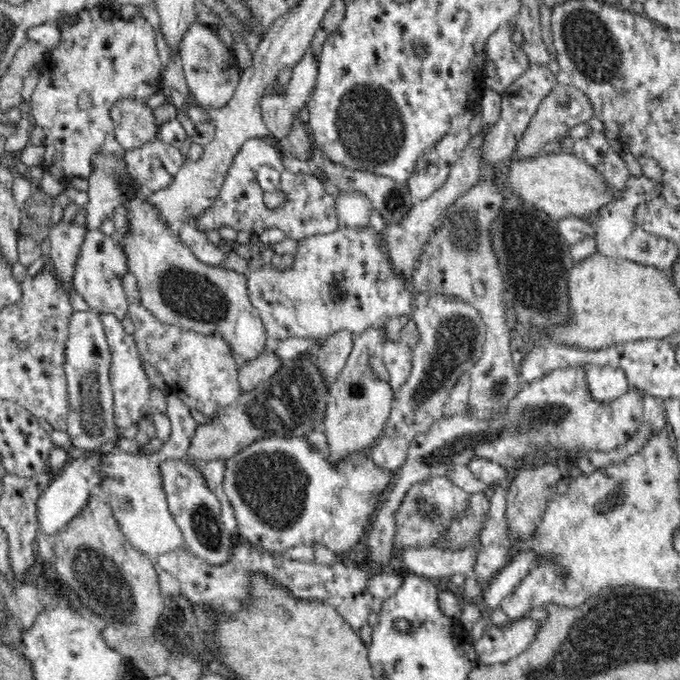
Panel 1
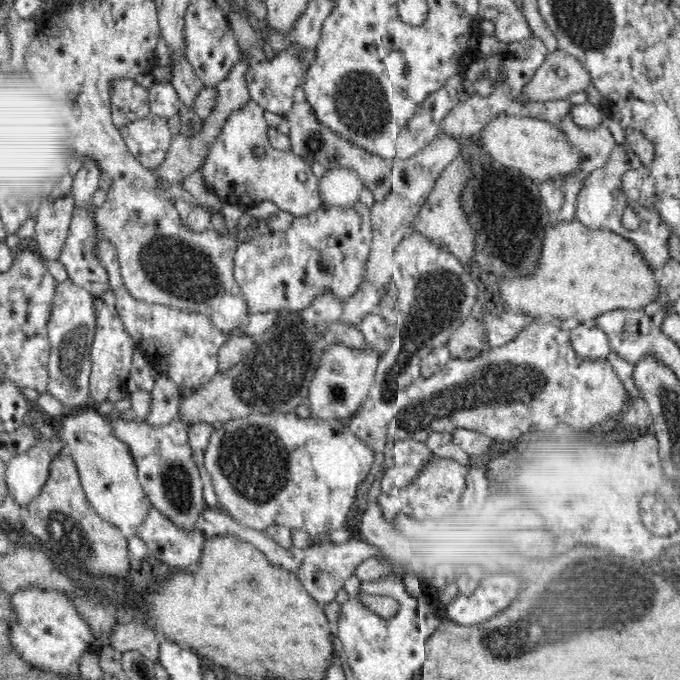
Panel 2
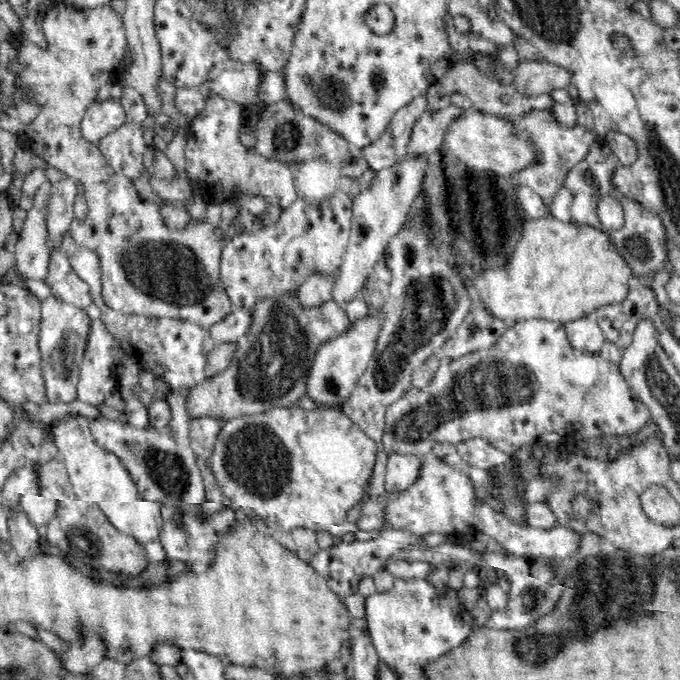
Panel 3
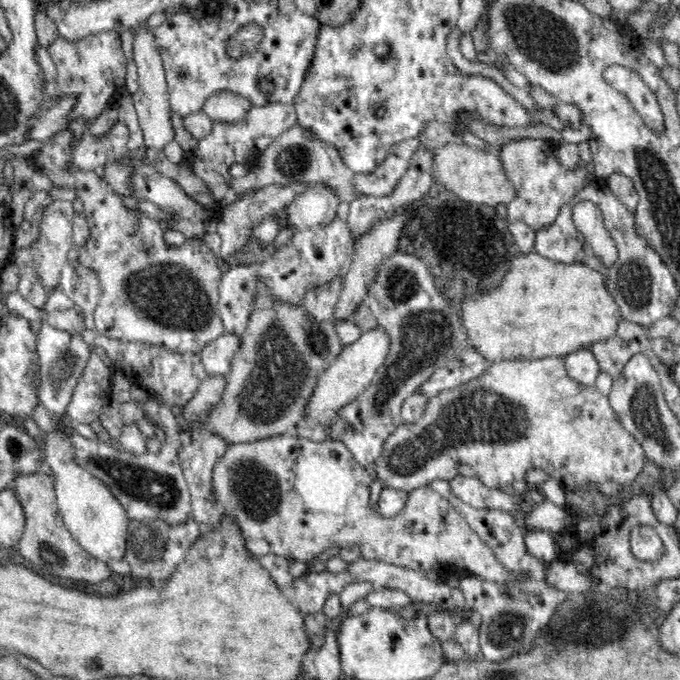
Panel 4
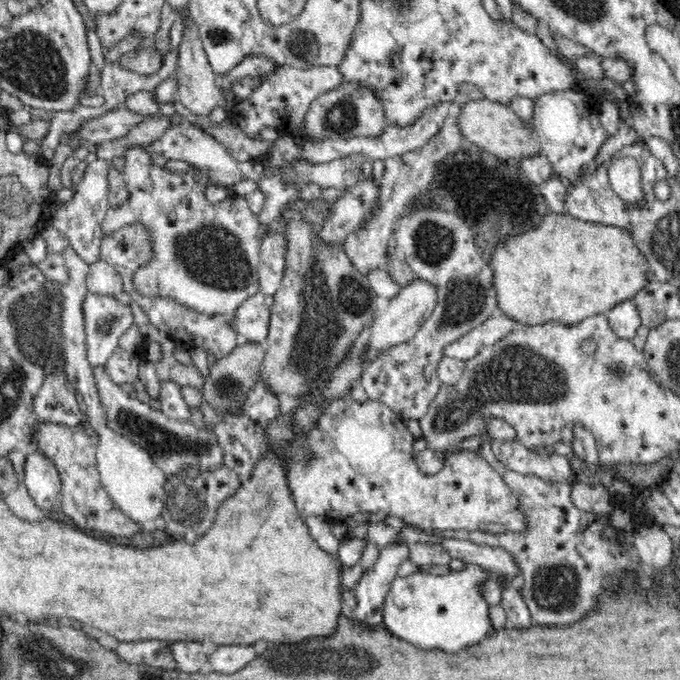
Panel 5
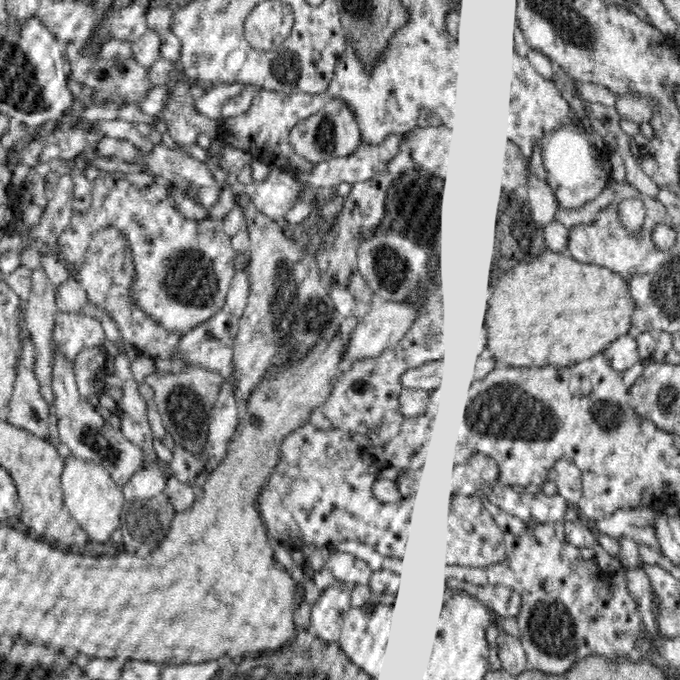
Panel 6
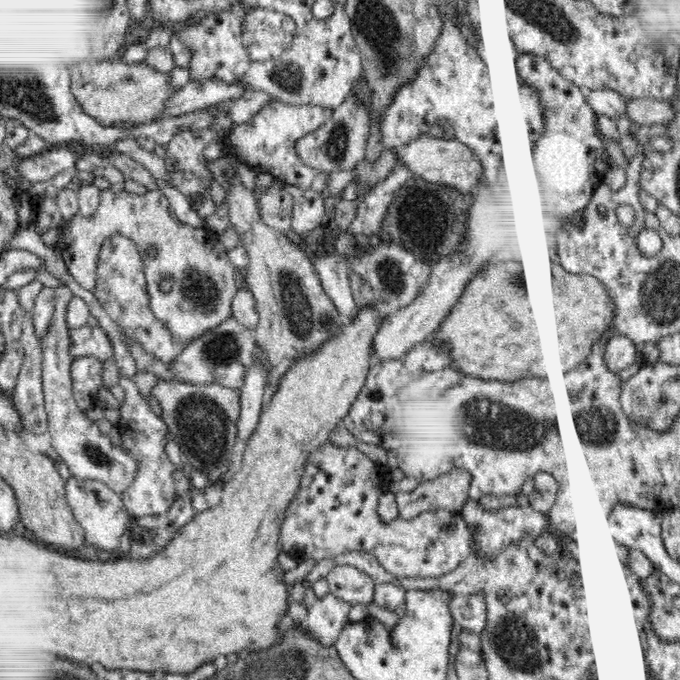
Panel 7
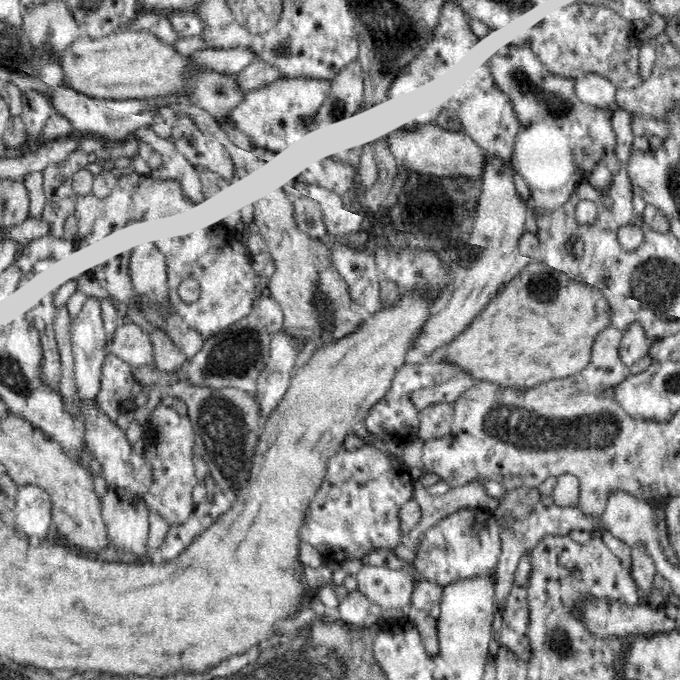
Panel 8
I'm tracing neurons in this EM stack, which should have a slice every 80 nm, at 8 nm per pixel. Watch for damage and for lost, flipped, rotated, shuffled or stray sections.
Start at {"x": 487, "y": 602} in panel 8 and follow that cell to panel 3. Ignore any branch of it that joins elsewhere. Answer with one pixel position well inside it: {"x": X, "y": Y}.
{"x": 415, "y": 623}

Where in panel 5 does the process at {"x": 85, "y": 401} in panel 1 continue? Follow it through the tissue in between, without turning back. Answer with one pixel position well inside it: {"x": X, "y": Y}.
{"x": 106, "y": 319}

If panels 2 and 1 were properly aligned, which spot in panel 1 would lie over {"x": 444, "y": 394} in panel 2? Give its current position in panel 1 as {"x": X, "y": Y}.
{"x": 468, "y": 432}

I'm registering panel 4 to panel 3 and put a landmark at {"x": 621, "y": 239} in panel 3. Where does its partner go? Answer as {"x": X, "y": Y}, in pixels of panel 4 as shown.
{"x": 617, "y": 278}

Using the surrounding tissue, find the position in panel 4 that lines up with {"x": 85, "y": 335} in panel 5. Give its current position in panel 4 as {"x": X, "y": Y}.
{"x": 47, "y": 374}

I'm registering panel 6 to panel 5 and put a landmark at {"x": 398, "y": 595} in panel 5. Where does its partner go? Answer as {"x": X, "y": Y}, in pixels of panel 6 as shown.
{"x": 352, "y": 623}

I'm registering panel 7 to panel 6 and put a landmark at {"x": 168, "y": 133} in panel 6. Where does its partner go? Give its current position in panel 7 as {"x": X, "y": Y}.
{"x": 170, "y": 145}

